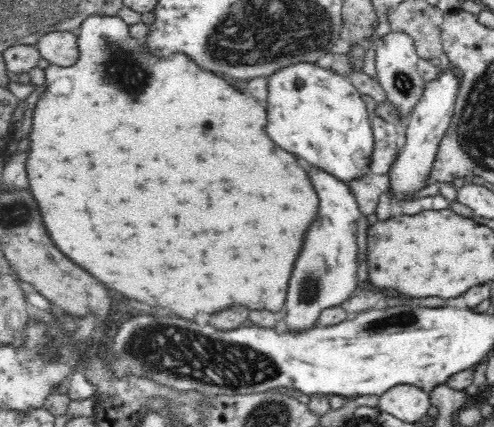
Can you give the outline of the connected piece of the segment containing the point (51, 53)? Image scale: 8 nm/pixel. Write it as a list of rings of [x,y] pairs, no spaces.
[[[57,30],[43,32],[36,40],[40,58],[51,65],[71,66],[77,58],[76,33]]]

